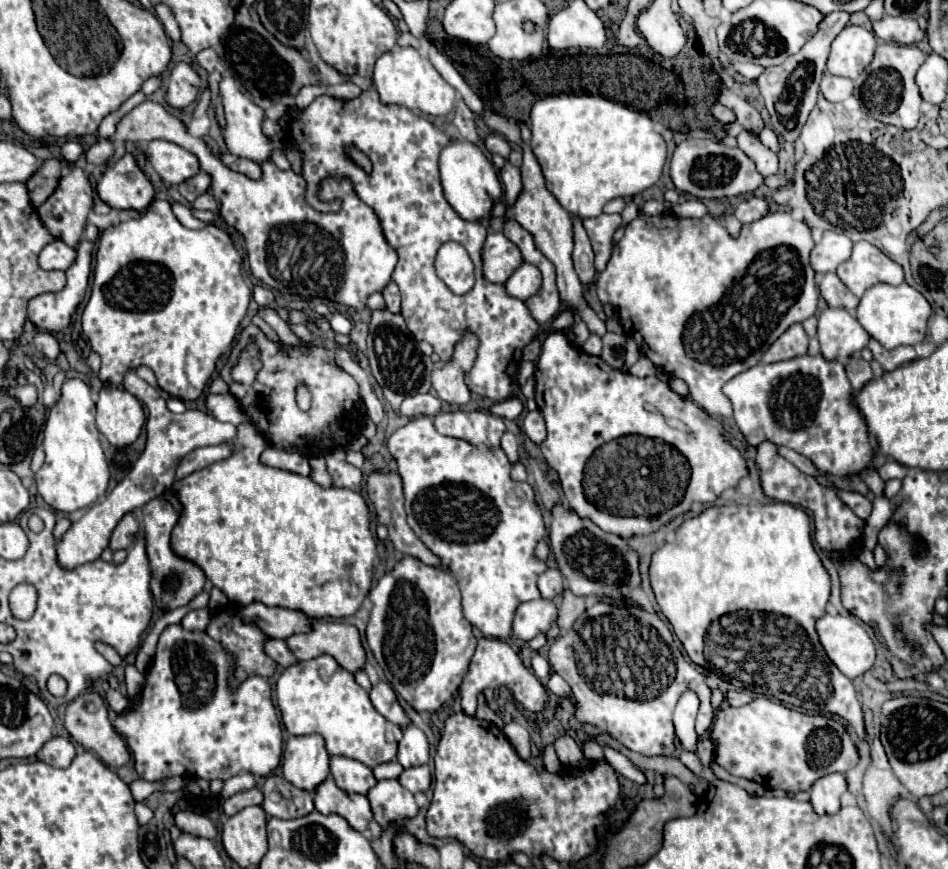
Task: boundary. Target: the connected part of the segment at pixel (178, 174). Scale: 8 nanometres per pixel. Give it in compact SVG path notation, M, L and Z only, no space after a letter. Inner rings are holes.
M152 141L148 143L148 159L154 167L154 171L172 185L178 185L194 175L200 173L198 159L182 149L180 145L174 145L170 141Z

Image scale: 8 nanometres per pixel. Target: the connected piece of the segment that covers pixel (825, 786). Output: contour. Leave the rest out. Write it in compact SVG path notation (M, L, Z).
M832 773L828 777L818 779L812 789L812 805L818 815L834 815L840 811L840 795L846 791L846 779L842 773Z

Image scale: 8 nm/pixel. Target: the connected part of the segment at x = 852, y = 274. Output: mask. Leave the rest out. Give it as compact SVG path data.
M858 241L854 245L852 257L838 267L836 275L856 297L862 297L864 291L876 283L904 283L902 267L868 241Z

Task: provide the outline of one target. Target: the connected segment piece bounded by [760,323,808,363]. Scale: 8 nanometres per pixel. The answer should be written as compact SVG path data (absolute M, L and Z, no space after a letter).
M792 325L788 327L772 345L770 349L764 353L764 357L760 359L762 363L776 363L776 361L786 361L786 359L794 359L800 357L808 351L808 335L802 329L802 325Z

